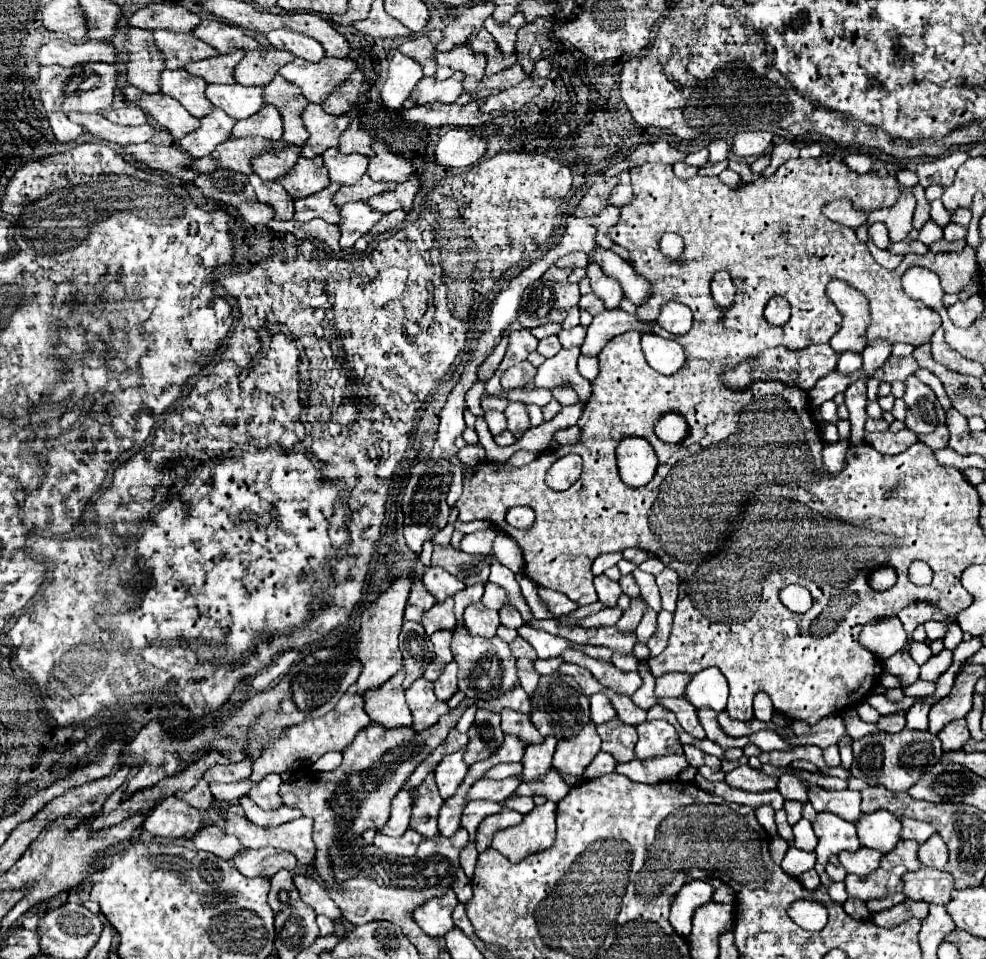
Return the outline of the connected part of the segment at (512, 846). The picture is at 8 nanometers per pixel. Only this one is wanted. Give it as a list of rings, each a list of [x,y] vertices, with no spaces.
[[[553,801],[535,807],[523,815],[523,821],[519,825],[495,833],[491,847],[513,863],[549,849],[555,841],[555,807],[557,805]]]

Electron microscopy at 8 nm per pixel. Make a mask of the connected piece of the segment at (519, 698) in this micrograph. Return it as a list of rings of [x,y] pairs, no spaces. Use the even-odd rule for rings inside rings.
[[[515,685],[507,693],[495,697],[495,699],[489,699],[489,701],[477,699],[477,707],[479,709],[489,709],[489,711],[495,711],[495,713],[501,713],[503,709],[513,709],[513,711],[519,711],[519,713],[525,713],[525,715],[531,713],[529,695],[523,693],[521,685]]]

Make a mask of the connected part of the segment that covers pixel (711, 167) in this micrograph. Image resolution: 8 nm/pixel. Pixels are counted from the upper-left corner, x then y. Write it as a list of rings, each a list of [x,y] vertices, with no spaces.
[[[723,161],[723,163],[705,163],[703,167],[699,167],[699,175],[715,177],[715,175],[719,175],[721,171],[725,171],[727,165],[729,165],[729,161]]]

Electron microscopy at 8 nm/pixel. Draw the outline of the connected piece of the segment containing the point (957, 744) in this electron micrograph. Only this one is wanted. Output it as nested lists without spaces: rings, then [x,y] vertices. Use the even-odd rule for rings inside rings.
[[[961,719],[961,721],[951,721],[951,725],[943,727],[943,731],[939,731],[937,737],[943,741],[943,751],[963,749],[965,741],[969,739],[969,729],[967,729],[967,725],[965,725],[965,719]]]

